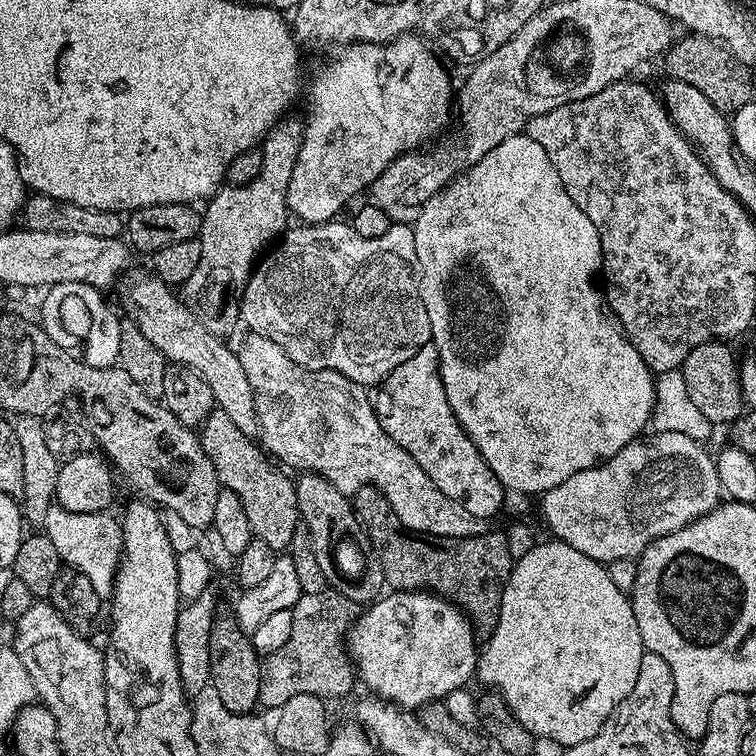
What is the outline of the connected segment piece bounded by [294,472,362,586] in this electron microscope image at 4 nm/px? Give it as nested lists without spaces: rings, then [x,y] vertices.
[[[304,472],[297,475],[294,480],[298,494],[298,510],[301,521],[310,530],[310,542],[314,546],[314,555],[318,558],[318,566],[322,574],[326,574],[329,585],[336,586],[341,583],[340,564],[336,560],[336,547],[340,540],[348,540],[351,536],[360,536],[362,529],[356,521],[352,509],[351,499],[338,486],[334,486],[326,478],[313,472]]]

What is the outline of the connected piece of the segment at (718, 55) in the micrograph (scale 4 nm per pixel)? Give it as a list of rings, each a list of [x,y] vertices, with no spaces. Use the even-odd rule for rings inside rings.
[[[684,34],[677,39],[663,57],[662,63],[668,67],[667,75],[673,80],[681,80],[694,90],[700,91],[705,98],[710,98],[718,111],[731,114],[746,106],[754,99],[752,92],[752,76],[749,65],[740,64],[730,58],[730,52],[725,45],[719,44],[705,36]]]

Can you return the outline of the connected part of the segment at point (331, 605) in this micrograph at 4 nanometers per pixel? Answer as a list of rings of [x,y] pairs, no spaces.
[[[335,587],[318,594],[302,594],[292,607],[294,623],[290,638],[274,654],[263,657],[260,669],[260,704],[278,710],[294,694],[314,694],[321,698],[344,696],[357,683],[356,669],[348,654],[346,637],[354,619],[353,601]]]

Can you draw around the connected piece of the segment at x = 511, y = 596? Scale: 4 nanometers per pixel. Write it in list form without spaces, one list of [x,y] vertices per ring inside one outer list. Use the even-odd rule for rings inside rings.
[[[548,538],[545,544],[544,541],[536,543],[529,552],[522,554],[520,560],[513,563],[512,573],[502,594],[500,620],[496,624],[496,629],[487,637],[486,643],[488,645],[485,648],[483,645],[476,662],[478,680],[481,680],[484,686],[489,689],[500,693],[500,697],[504,699],[506,706],[512,711],[512,715],[516,716],[518,722],[522,722],[522,726],[526,726],[526,730],[530,730],[533,736],[554,738],[554,742],[565,746],[577,744],[586,738],[594,738],[594,734],[598,734],[598,730],[602,730],[602,726],[608,721],[612,711],[622,702],[622,698],[626,698],[626,694],[630,694],[630,690],[634,690],[634,682],[638,682],[638,670],[646,651],[642,642],[642,634],[638,634],[638,618],[634,618],[629,593],[618,590],[614,586],[607,567],[599,560],[586,558],[586,554],[582,554],[582,550],[574,550],[574,546],[555,538]]]

